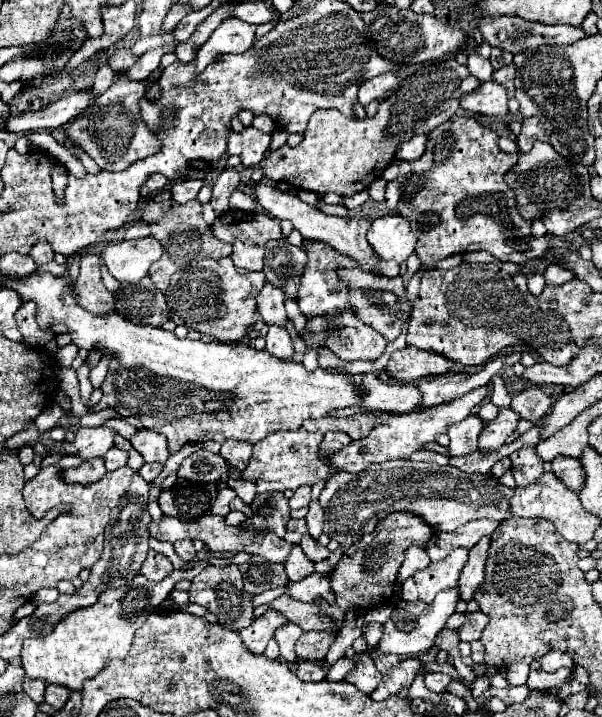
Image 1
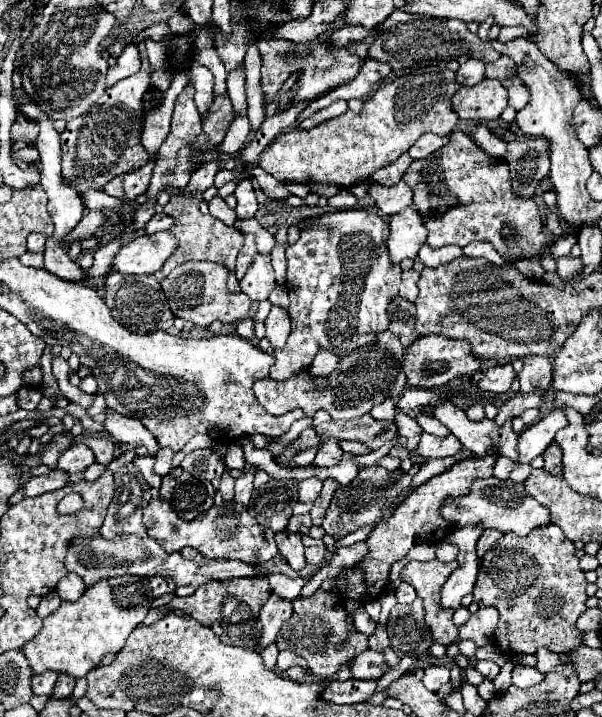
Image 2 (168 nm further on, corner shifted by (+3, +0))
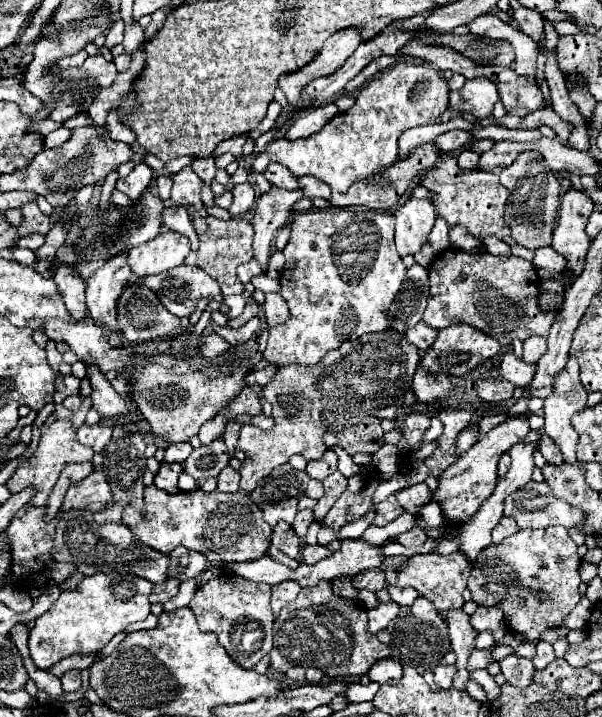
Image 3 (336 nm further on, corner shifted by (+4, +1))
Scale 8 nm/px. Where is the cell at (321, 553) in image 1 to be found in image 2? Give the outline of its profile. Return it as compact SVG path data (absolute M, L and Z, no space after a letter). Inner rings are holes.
M319 545L307 547L307 549L305 549L305 557L307 557L307 561L309 561L311 565L319 565L319 563L323 561L323 557L325 557L325 547L319 547Z

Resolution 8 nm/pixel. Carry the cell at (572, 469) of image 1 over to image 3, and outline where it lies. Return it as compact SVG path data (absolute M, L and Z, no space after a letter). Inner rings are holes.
M542 434L540 442L538 442L538 450L542 452L542 456L546 458L548 464L562 464L564 462L564 458L560 456L560 448L556 448L554 440L546 434Z

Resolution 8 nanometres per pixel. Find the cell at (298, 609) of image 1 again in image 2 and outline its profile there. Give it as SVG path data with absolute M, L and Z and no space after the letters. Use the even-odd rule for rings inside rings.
M321 589L315 591L311 597L293 601L293 615L279 631L275 641L279 649L291 649L301 655L309 669L315 675L333 677L341 665L351 665L351 659L363 653L367 645L367 635L361 635L353 629L347 629L347 613L343 609L343 601L337 595L327 595Z

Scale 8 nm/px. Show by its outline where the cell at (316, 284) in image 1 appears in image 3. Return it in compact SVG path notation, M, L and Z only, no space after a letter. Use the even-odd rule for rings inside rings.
M372 210L306 212L292 218L292 236L284 248L286 266L280 278L280 294L290 306L290 318L278 328L270 328L268 348L264 352L266 362L274 366L288 366L292 362L314 366L328 350L340 348L346 340L390 328L388 308L406 278L406 266L394 246L394 222L390 212Z

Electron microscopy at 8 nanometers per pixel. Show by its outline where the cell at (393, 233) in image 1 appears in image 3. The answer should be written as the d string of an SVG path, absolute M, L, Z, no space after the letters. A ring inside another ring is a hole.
M408 200L396 212L396 248L400 256L416 254L428 240L428 234L436 222L436 210L432 200Z

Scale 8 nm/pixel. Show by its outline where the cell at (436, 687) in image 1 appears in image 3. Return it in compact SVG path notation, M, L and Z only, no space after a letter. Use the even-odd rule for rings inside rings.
M438 664L434 668L434 682L436 682L436 686L440 686L440 688L452 688L452 682L456 678L456 672L458 672L456 666Z

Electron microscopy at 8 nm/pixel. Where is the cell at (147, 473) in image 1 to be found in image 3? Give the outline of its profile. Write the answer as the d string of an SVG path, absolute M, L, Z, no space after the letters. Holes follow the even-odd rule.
M190 442L170 444L170 446L166 448L166 456L164 456L164 460L166 460L166 462L178 462L178 464L184 464L184 458L188 458L190 452L192 452Z

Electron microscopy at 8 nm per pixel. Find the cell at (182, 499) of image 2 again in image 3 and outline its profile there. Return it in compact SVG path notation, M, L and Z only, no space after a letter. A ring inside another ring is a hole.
M162 462L158 472L156 472L156 478L154 478L154 484L158 488L164 488L168 492L180 492L178 490L178 476L182 472L182 466L180 464L168 464L168 462Z

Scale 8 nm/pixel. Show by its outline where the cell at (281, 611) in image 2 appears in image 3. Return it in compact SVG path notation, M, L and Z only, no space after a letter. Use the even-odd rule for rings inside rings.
M284 580L276 586L272 586L272 610L274 610L274 616L278 616L278 612L282 610L282 606L286 602L292 602L300 592L300 586L294 584L294 580Z

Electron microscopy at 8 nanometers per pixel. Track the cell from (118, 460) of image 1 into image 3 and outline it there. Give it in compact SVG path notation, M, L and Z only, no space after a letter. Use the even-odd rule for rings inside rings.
M98 422L91 426L83 424L76 432L78 442L92 446L94 452L102 452L110 438L112 438L112 424L110 422Z

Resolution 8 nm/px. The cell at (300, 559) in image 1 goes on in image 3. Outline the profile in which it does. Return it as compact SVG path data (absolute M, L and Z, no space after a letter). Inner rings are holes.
M280 522L272 528L270 542L290 558L300 556L300 538L296 536L296 532L292 532L292 526L288 522Z

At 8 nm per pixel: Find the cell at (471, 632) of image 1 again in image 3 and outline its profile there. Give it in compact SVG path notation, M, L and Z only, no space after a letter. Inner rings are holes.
M478 606L476 612L470 616L470 622L472 622L472 626L474 626L478 632L492 630L496 640L500 640L500 638L506 634L504 614L502 614L500 608L496 608L496 606L488 606L488 608L486 608L486 606Z

